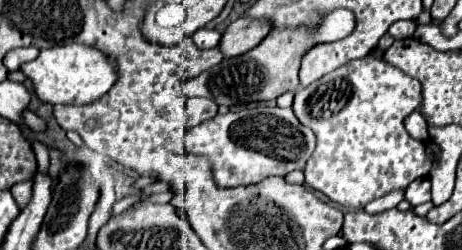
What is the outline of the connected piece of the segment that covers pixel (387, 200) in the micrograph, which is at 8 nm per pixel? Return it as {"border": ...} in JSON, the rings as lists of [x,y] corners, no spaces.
{"border":[[[397,190],[397,192],[391,192],[391,194],[387,194],[387,196],[381,196],[381,198],[373,200],[373,202],[369,202],[369,204],[365,206],[365,212],[367,212],[367,214],[385,212],[385,210],[389,210],[389,208],[395,208],[401,200],[403,200],[403,192]]]}

